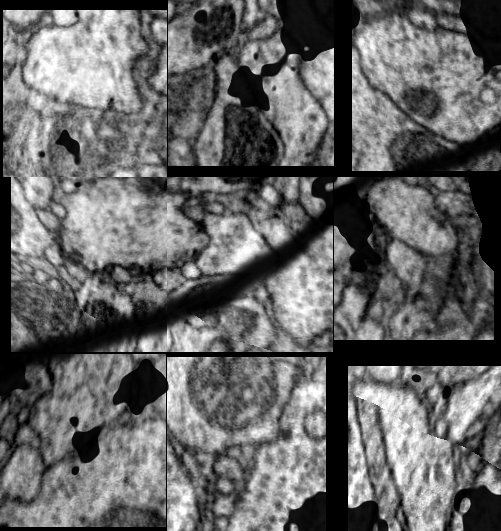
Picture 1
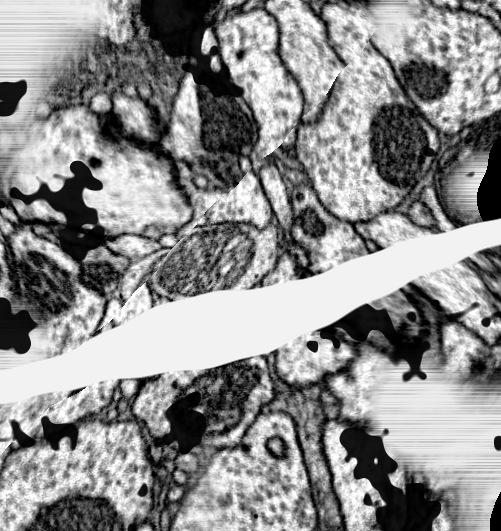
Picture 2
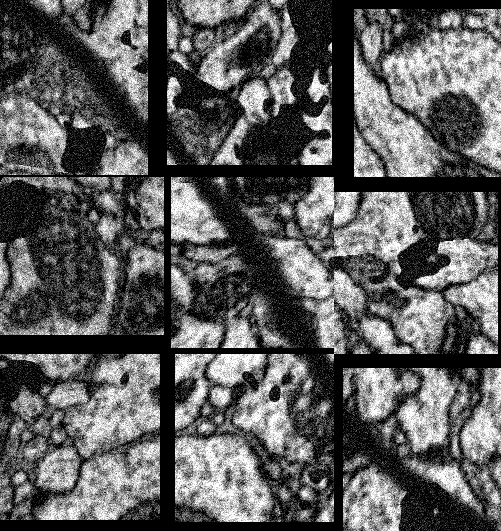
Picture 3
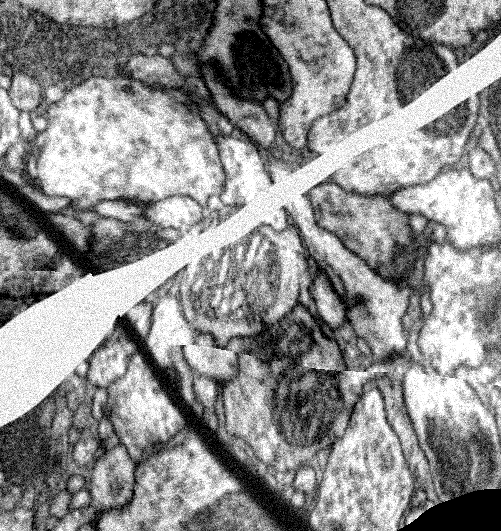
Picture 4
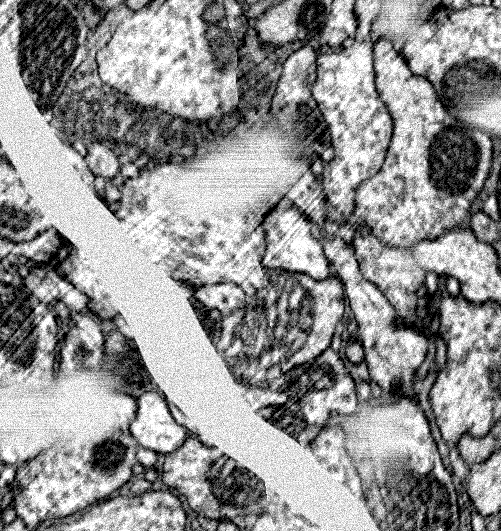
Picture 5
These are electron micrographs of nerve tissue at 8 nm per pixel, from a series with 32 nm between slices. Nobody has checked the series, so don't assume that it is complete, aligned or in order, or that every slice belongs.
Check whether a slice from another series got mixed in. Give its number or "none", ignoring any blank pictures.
none

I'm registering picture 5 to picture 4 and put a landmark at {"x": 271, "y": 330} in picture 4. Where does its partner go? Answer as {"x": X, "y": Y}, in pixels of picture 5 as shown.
{"x": 293, "y": 370}

